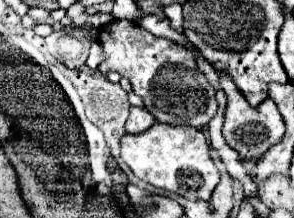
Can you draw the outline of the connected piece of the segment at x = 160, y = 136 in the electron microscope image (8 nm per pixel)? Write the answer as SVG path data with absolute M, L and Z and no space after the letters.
M154 125L148 133L140 135L124 135L122 137L122 159L132 169L132 173L164 191L172 191L190 201L202 199L208 201L214 187L220 181L220 173L210 159L210 147L200 129L194 127L170 127L170 125Z

